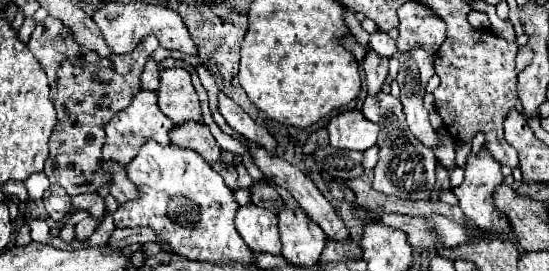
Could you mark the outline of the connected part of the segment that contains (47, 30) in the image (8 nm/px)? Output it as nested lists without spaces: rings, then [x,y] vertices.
[[[47,16],[43,22],[37,24],[37,28],[33,30],[31,40],[29,40],[29,50],[33,52],[33,56],[41,62],[41,66],[47,72],[51,100],[57,108],[57,118],[59,118],[59,122],[53,128],[53,134],[49,138],[49,156],[47,156],[45,168],[43,168],[43,172],[47,174],[51,184],[63,186],[69,196],[83,194],[83,192],[95,192],[101,186],[105,186],[105,176],[101,176],[101,172],[97,172],[97,160],[101,160],[101,146],[105,144],[103,128],[109,122],[109,118],[113,118],[121,108],[129,106],[133,92],[137,92],[137,88],[141,88],[139,74],[141,74],[141,68],[145,66],[145,56],[149,56],[157,46],[159,46],[159,42],[155,36],[143,36],[133,52],[99,56],[95,50],[89,50],[89,48],[77,44],[73,38],[73,32],[61,20]]]

